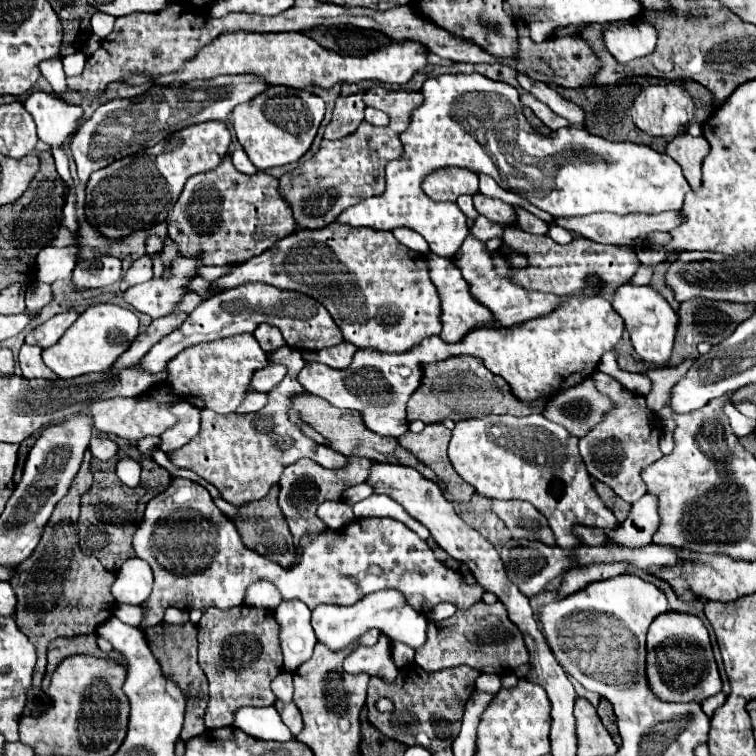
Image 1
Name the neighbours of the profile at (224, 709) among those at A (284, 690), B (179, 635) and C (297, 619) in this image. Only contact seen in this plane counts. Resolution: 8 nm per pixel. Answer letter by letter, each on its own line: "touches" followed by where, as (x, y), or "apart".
A: touches (270, 685)
B: touches (205, 675)
C: touches (279, 639)

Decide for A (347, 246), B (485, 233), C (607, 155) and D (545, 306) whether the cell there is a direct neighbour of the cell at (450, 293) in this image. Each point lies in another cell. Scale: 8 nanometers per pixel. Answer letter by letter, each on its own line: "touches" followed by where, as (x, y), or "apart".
A: touches (437, 293)
B: apart
C: touches (442, 255)
D: touches (474, 296)

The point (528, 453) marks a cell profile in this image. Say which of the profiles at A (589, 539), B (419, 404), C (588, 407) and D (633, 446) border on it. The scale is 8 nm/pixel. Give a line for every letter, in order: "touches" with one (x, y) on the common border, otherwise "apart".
A: touches (585, 525)
B: touches (498, 414)
C: touches (559, 424)
D: touches (582, 460)

